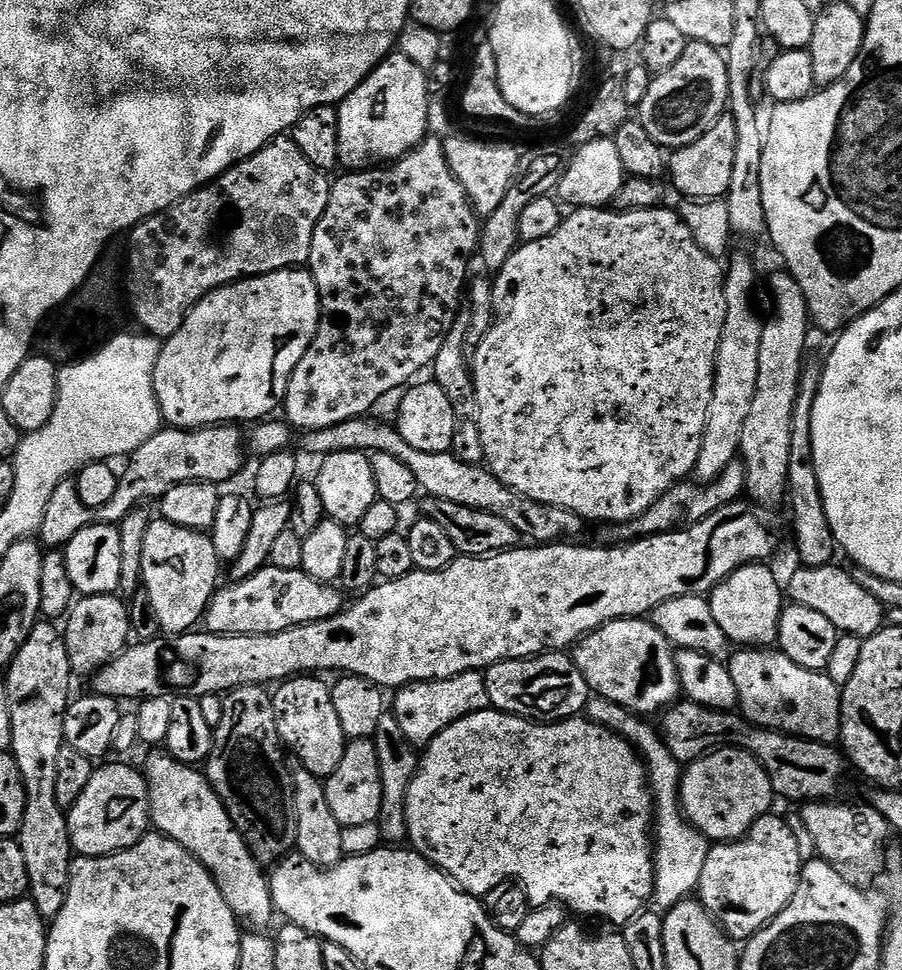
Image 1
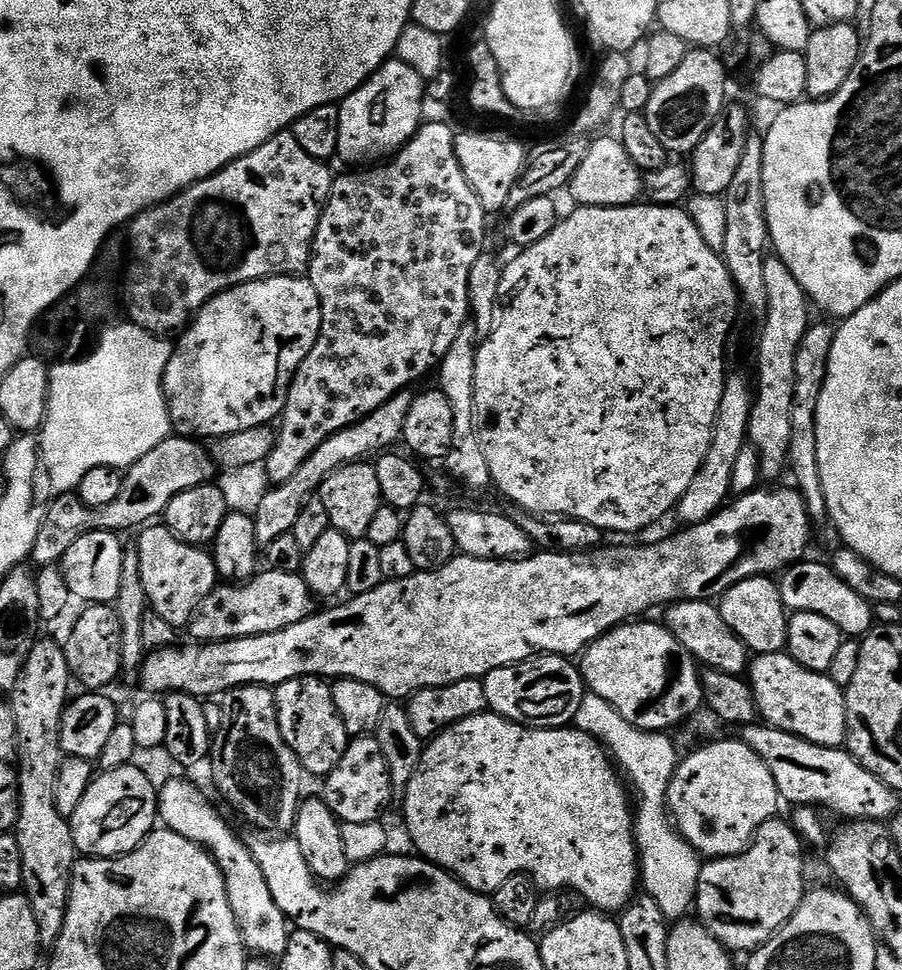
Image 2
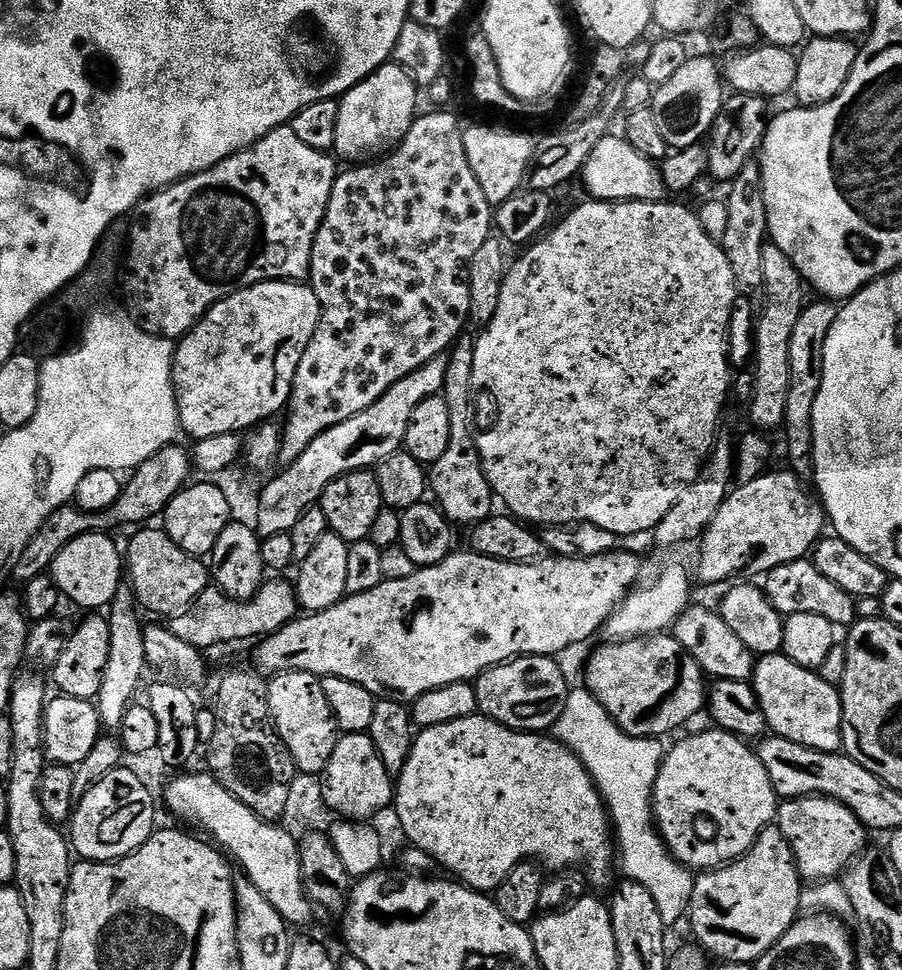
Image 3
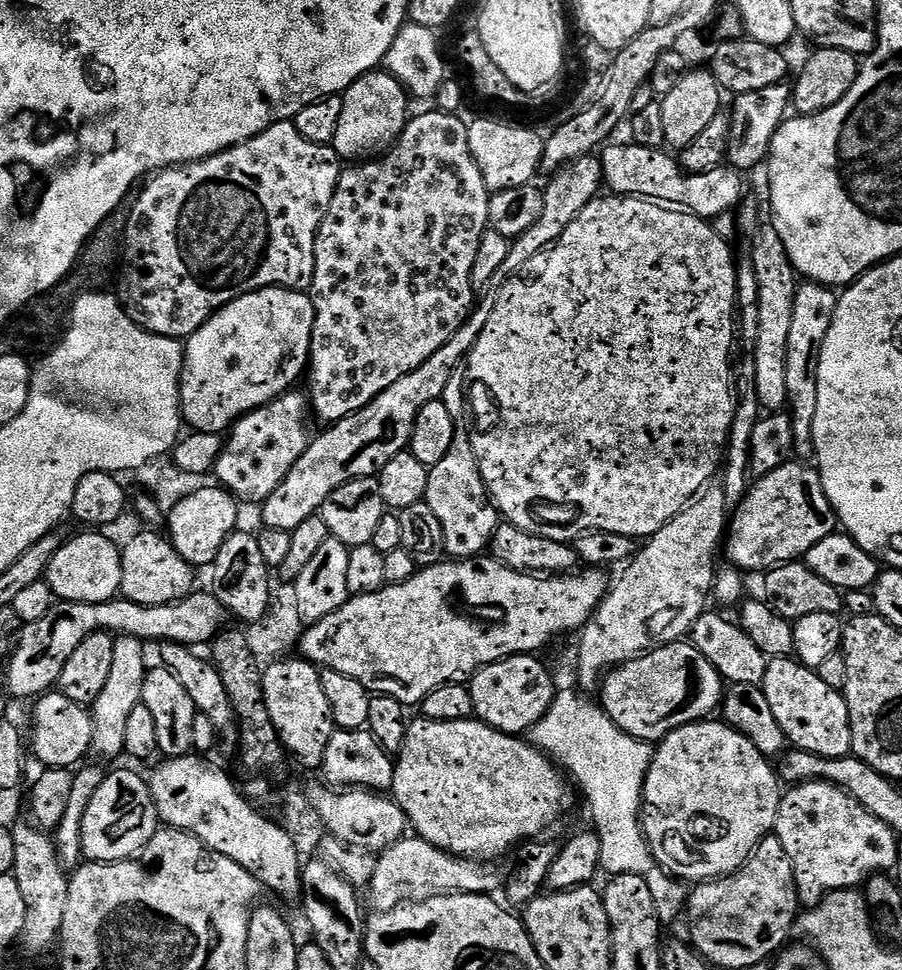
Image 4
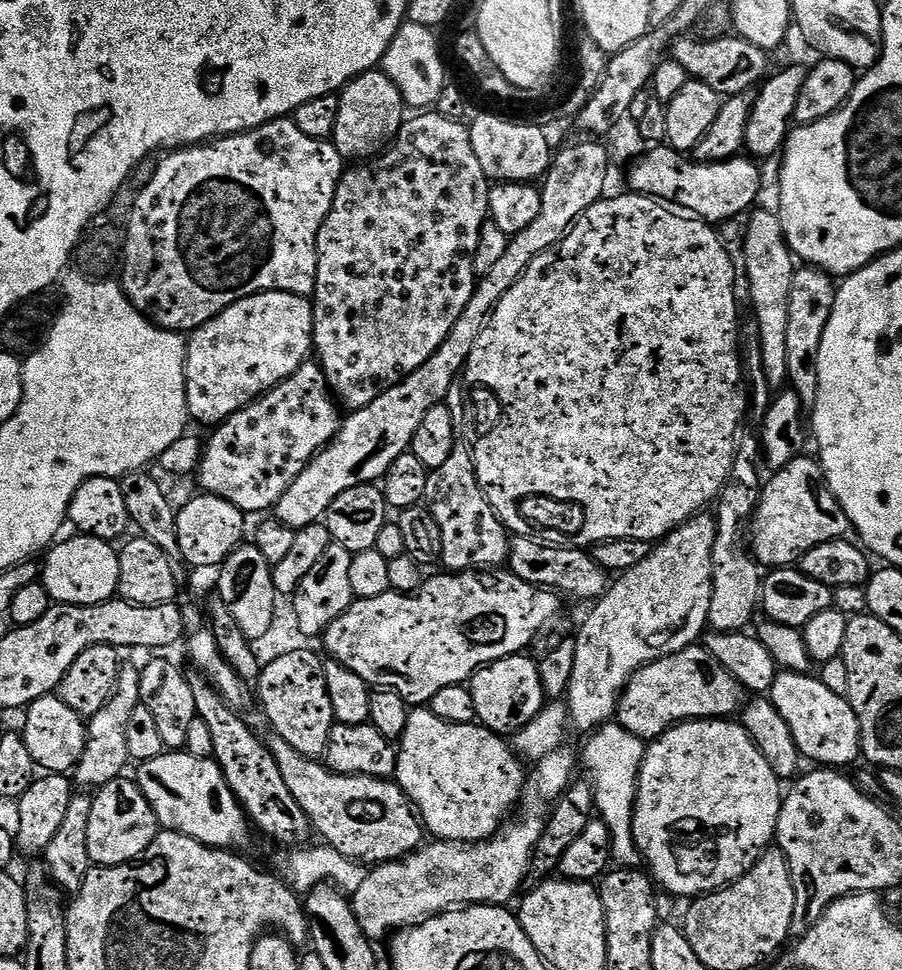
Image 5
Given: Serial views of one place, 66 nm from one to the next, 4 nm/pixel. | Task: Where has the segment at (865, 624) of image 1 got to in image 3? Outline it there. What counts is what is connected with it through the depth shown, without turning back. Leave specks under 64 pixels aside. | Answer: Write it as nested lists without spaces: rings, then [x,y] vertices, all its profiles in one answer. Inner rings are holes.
[[[811,559],[795,560],[770,570],[763,577],[762,587],[769,602],[774,606],[774,610],[778,610],[780,615],[785,618],[794,614],[822,614],[822,618],[826,618],[831,624],[837,626],[851,626],[858,619],[856,597],[846,594],[846,590],[842,590],[842,586],[838,586],[836,583],[830,582],[830,578],[824,577],[816,569],[816,565],[812,563]]]

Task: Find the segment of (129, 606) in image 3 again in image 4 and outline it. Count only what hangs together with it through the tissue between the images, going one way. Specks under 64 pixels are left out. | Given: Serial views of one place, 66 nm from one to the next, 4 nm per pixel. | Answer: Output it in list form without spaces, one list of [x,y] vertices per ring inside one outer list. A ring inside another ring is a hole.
[[[116,636],[114,658],[110,665],[110,674],[106,677],[106,686],[102,686],[102,694],[90,706],[92,714],[92,747],[91,755],[101,756],[104,760],[112,760],[115,756],[125,755],[126,721],[134,706],[142,702],[142,686],[144,675],[149,670],[149,665],[144,664],[145,641],[133,636]]]

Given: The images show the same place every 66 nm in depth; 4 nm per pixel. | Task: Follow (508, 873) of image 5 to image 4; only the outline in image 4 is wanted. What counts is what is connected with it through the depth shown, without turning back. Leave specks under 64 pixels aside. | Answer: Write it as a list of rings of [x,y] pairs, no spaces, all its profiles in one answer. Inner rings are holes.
[[[415,834],[405,835],[403,840],[392,844],[386,851],[376,856],[374,878],[367,885],[366,892],[372,895],[372,908],[380,912],[389,912],[405,902],[429,900],[435,896],[449,896],[455,892],[466,894],[496,894],[503,889],[505,877],[500,876],[492,862],[473,862],[461,860],[443,852],[438,846],[423,840]]]

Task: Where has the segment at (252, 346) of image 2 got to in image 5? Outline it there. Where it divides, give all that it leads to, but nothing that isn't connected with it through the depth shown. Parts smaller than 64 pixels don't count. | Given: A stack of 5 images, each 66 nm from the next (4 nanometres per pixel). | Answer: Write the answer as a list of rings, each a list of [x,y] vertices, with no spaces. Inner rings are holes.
[[[259,292],[234,302],[222,314],[187,337],[188,357],[186,374],[186,402],[188,414],[200,424],[219,426],[236,412],[257,400],[264,393],[278,386],[294,370],[298,370],[309,359],[313,351],[312,342],[312,300],[295,296],[289,292]]]

